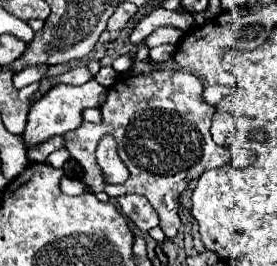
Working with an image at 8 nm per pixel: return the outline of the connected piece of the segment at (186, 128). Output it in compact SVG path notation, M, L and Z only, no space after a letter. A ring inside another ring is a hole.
M154 70L148 74L140 74L134 78L118 78L116 84L108 88L106 102L100 106L102 122L90 124L82 122L76 130L64 134L66 150L80 162L84 168L82 182L88 186L88 192L98 194L106 192L108 196L120 194L144 194L154 210L160 216L160 228L166 238L174 238L180 228L180 194L188 186L192 178L198 178L208 168L218 168L228 164L248 166L254 154L248 150L228 150L210 138L210 122L214 114L214 106L206 104L202 98L204 84L198 76L190 72L176 70ZM128 132L128 160L126 146L122 142ZM104 134L112 134L118 142L118 150L122 160L130 170L130 178L126 184L106 184L102 172L94 160L94 150L98 140Z

